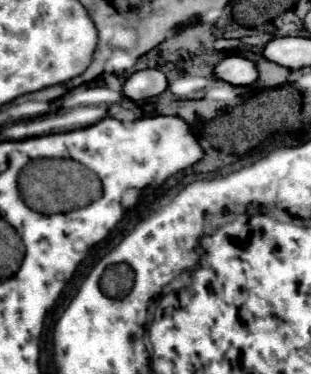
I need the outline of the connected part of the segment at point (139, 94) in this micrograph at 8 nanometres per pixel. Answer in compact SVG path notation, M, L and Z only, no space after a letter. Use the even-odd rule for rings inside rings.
M144 69L136 71L128 81L124 83L124 95L132 101L142 101L148 97L160 95L168 87L166 77L158 69Z

